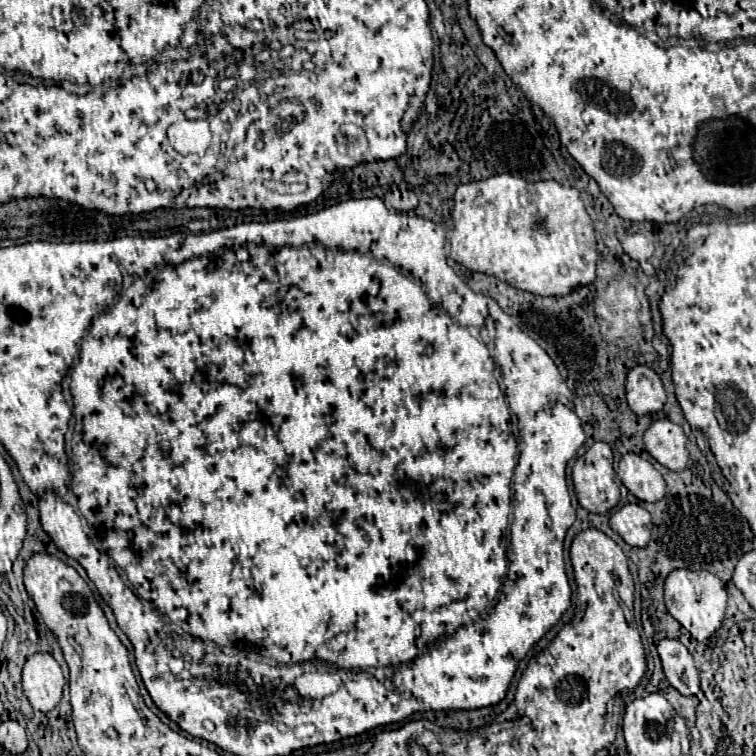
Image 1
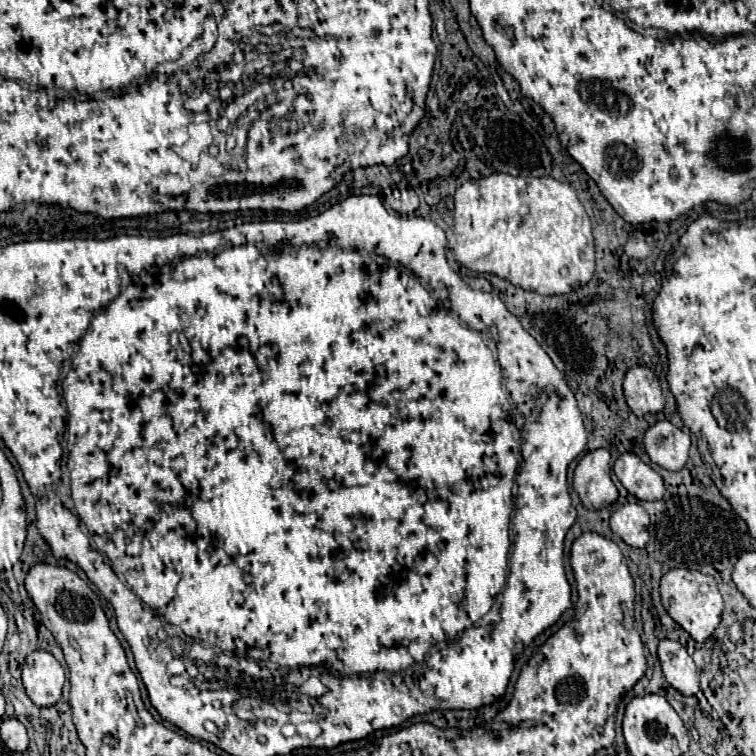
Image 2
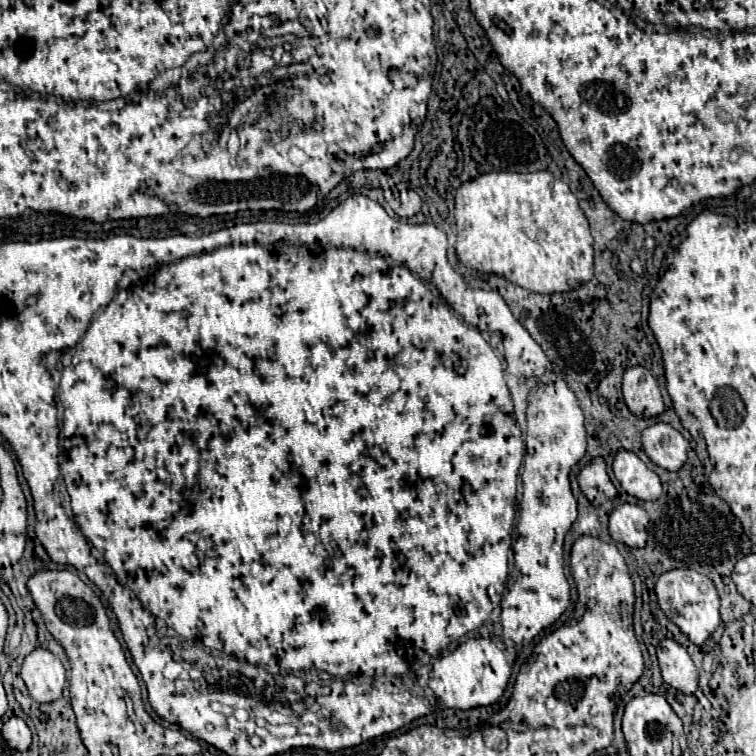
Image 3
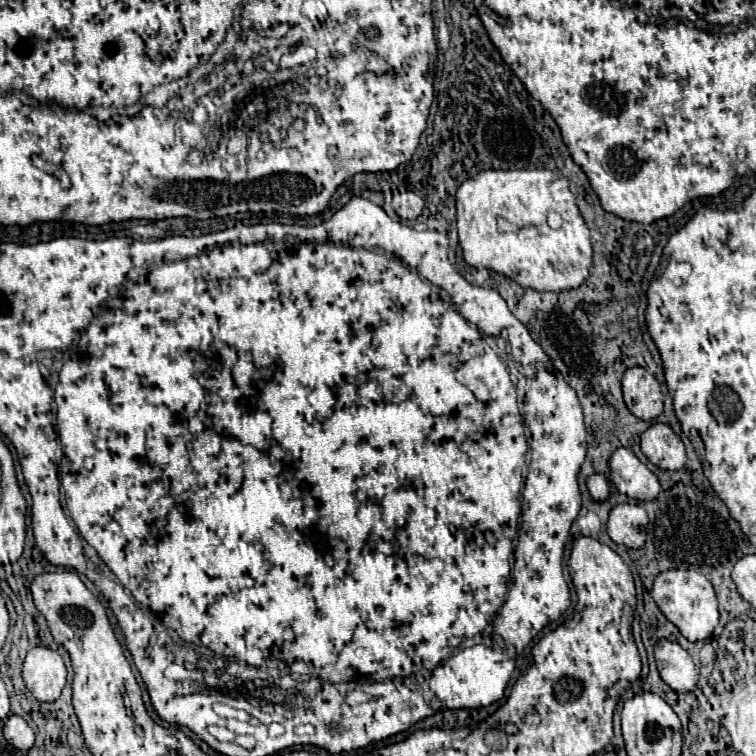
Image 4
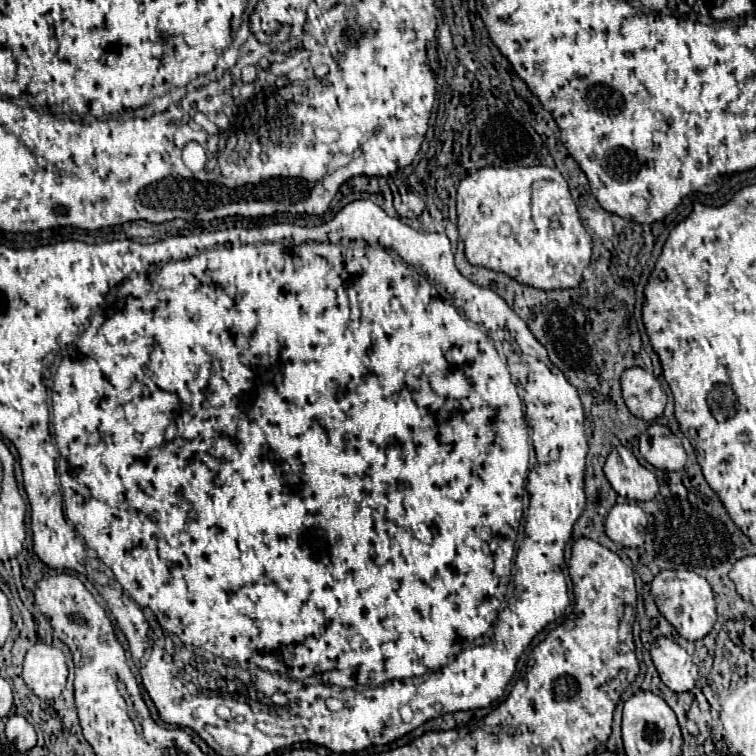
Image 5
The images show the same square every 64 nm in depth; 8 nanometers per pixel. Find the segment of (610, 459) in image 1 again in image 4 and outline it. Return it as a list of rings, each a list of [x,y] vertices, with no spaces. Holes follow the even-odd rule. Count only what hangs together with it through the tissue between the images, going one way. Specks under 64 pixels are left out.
[[[592,476],[588,478],[588,490],[592,494],[594,500],[602,502],[608,498],[608,484],[606,484],[606,478],[604,476]]]

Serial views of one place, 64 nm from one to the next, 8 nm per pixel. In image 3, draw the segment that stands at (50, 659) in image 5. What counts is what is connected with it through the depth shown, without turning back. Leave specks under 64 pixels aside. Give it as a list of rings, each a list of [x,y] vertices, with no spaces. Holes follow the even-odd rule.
[[[36,648],[22,664],[22,678],[36,702],[54,702],[62,696],[66,670],[58,656],[44,648]]]

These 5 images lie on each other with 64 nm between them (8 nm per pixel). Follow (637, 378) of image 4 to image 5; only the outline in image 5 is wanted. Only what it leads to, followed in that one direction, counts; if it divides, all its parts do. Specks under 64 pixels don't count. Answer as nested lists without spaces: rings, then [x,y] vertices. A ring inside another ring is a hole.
[[[628,368],[622,372],[622,394],[628,410],[646,422],[654,422],[662,416],[666,406],[666,394],[660,382],[644,368]]]

